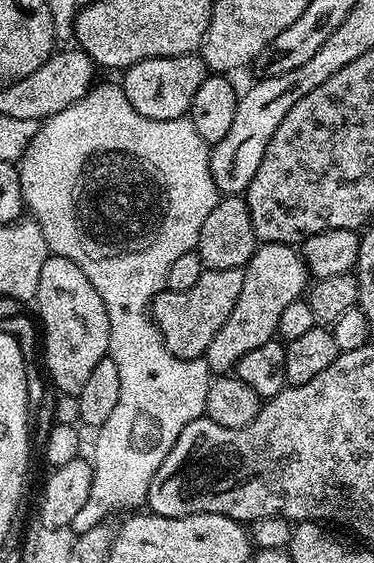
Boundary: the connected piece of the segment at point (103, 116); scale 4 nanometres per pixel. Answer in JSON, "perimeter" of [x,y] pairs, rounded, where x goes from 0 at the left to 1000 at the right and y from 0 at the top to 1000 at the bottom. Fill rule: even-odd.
{"perimeter":[[[278,146],[249,151],[219,178],[187,185],[187,192],[166,192],[144,206],[115,211],[107,217],[107,233],[80,249],[70,270],[48,284],[53,306],[53,325],[59,327],[59,348],[64,350],[67,368],[78,375],[88,373],[91,393],[112,405],[112,419],[123,419],[123,433],[139,451],[160,451],[176,462],[209,469],[219,483],[230,483],[230,497],[262,512],[262,526],[273,526],[273,540],[283,540],[283,561],[294,568],[294,611],[289,613],[286,634],[305,639],[305,648],[316,652],[316,670],[326,680],[326,698],[316,703],[316,718],[305,723],[305,732],[283,753],[265,757],[254,766],[257,794],[241,805],[241,819],[249,831],[249,858],[241,865],[238,888],[222,897],[187,933],[195,950],[214,950],[251,938],[267,929],[286,929],[307,906],[342,906],[374,902],[396,890],[396,869],[401,853],[412,853],[412,838],[433,831],[433,817],[465,796],[476,774],[487,774],[487,760],[519,746],[548,741],[551,696],[561,677],[561,659],[543,636],[479,636],[449,622],[439,600],[428,593],[428,584],[406,570],[401,545],[420,522],[444,510],[444,483],[455,483],[455,469],[476,462],[476,455],[497,455],[516,449],[529,433],[529,412],[540,412],[540,398],[551,398],[551,384],[572,377],[572,369],[591,355],[591,343],[578,336],[567,307],[561,306],[561,256],[529,242],[529,227],[519,227],[511,208],[495,206],[465,213],[401,213],[369,199],[358,199],[358,185],[337,178],[337,163],[329,151],[299,146]]]}

